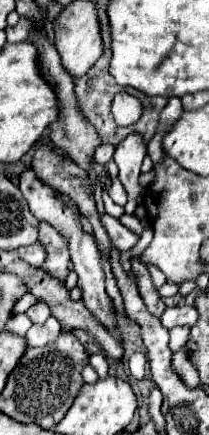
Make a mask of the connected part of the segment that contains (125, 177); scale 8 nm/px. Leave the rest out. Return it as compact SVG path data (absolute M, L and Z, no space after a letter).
M130 134L128 138L124 138L118 146L116 146L116 152L114 152L114 162L120 170L118 178L124 186L124 190L128 192L128 204L124 206L126 212L134 212L134 208L138 206L142 194L144 194L144 188L138 184L138 176L140 176L140 164L146 156L146 146L142 142L142 136L136 136L136 134Z

